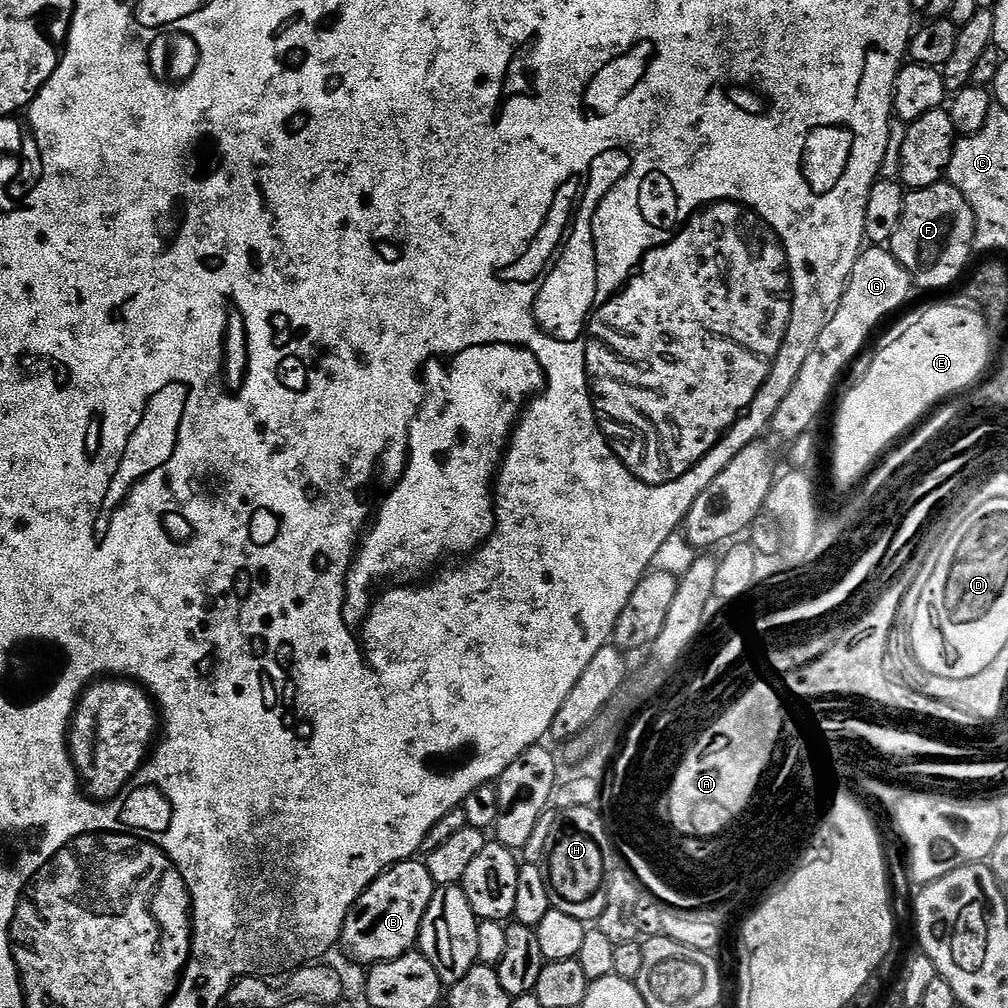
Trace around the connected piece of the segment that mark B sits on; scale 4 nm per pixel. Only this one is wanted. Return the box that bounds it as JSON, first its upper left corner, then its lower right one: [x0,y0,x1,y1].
[340,858,437,966]

